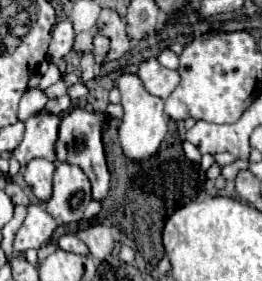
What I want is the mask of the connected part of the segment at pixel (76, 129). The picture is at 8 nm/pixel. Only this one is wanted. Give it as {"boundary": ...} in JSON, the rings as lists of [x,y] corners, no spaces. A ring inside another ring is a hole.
{"boundary":[[[72,109],[62,117],[60,123],[60,135],[56,143],[56,157],[58,161],[66,161],[72,165],[78,165],[92,183],[92,199],[102,201],[110,187],[110,173],[104,159],[104,147],[102,147],[102,123],[104,113],[90,113],[86,109]]]}

